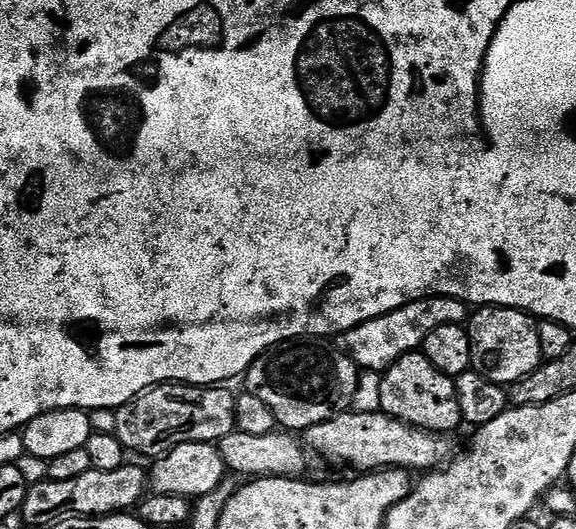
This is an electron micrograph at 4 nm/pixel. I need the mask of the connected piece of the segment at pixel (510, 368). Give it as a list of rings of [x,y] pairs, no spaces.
[[[489,305],[479,307],[470,314],[465,328],[469,335],[471,344],[471,369],[479,373],[487,381],[492,381],[498,385],[509,387],[525,375],[537,371],[537,367],[544,362],[541,355],[541,343],[537,343],[537,321],[531,314],[523,312],[521,309],[506,309],[500,305]]]

